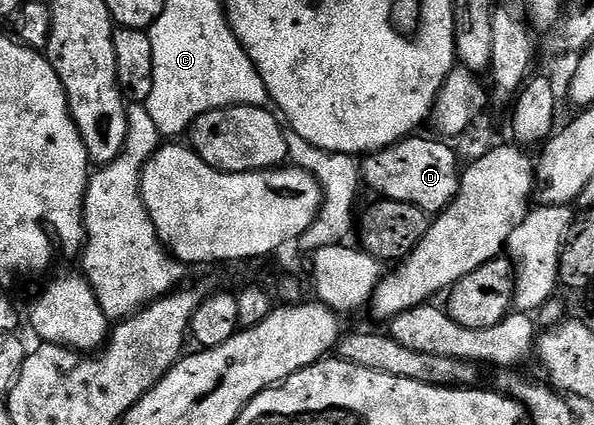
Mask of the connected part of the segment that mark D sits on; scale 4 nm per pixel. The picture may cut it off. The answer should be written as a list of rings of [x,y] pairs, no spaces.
[[[408,137],[400,143],[389,145],[380,151],[372,151],[361,163],[361,179],[376,191],[376,196],[401,201],[402,203],[412,203],[417,205],[428,217],[438,216],[440,212],[446,210],[458,195],[461,164],[455,156],[455,151],[450,142],[440,141],[438,138],[419,139],[420,137]]]

